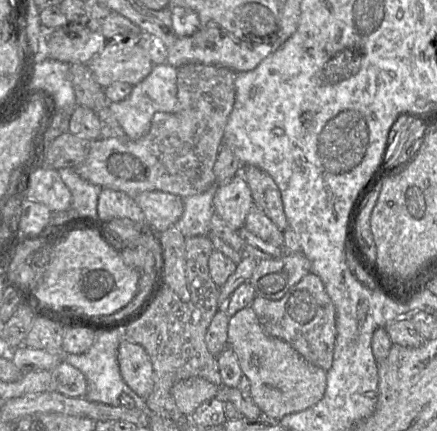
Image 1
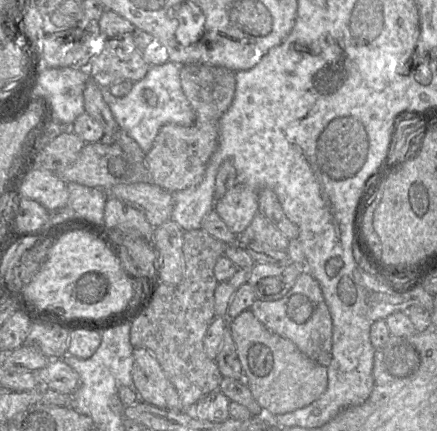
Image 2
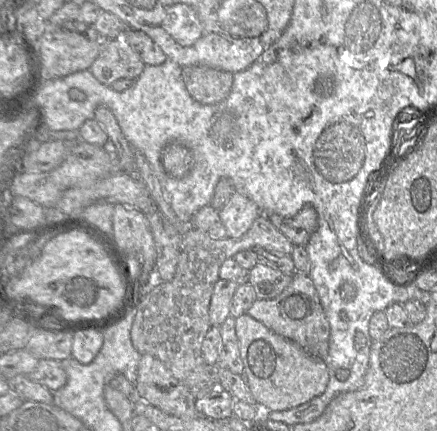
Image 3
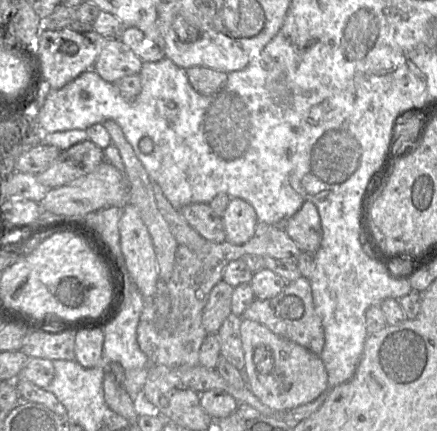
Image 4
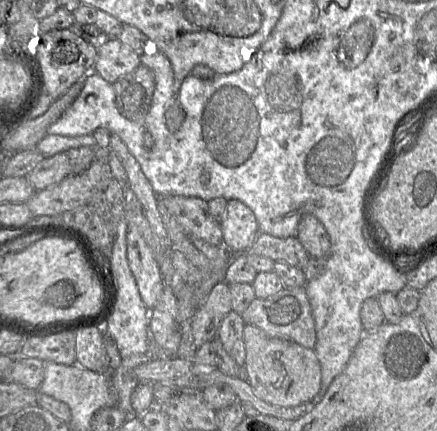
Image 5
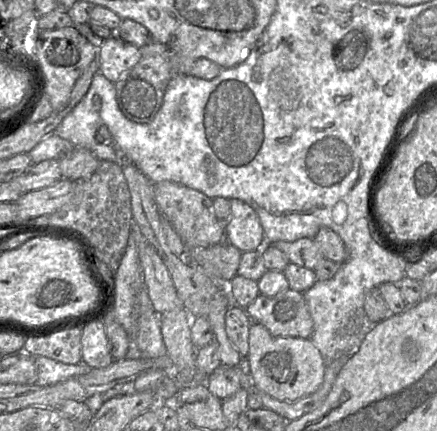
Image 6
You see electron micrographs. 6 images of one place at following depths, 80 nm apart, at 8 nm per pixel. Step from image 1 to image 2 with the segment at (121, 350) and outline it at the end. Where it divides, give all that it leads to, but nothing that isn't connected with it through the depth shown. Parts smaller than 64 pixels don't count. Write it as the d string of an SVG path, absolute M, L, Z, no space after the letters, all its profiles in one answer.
M143 348L133 350L132 378L143 401L161 409L182 411L183 405L155 356Z

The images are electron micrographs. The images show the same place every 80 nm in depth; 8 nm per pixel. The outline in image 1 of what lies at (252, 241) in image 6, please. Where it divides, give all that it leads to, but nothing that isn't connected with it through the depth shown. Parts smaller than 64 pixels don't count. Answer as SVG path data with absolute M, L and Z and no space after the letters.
M241 173L227 184L216 187L213 198L214 212L233 229L238 231L244 227L253 206L251 191Z

